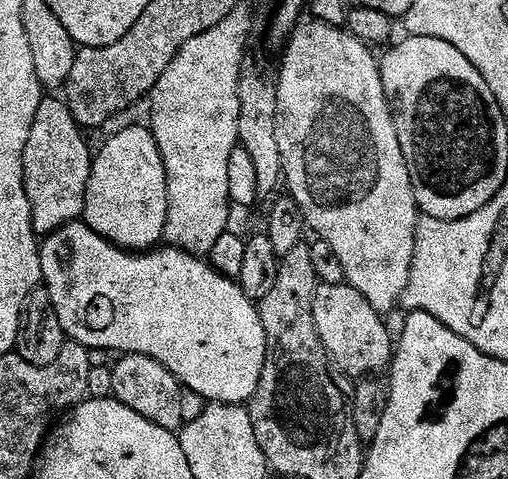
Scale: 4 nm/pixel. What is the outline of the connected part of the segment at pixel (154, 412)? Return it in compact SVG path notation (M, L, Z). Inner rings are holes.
M126 354L119 360L122 361L112 368L113 399L148 418L155 428L163 428L172 434L181 433L188 423L184 385L160 362L156 362L156 358L148 358L144 354Z

